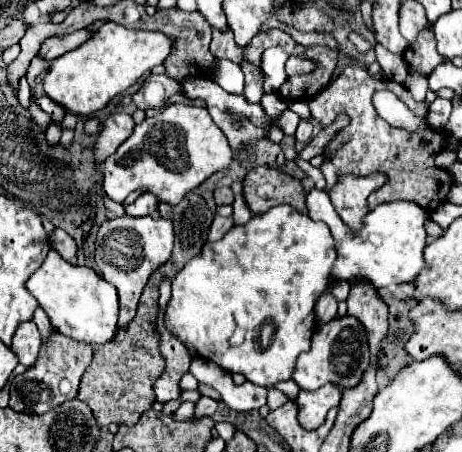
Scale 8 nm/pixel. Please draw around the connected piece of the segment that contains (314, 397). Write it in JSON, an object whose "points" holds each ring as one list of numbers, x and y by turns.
{"points":[[326,384,314,392,302,390,296,398,300,426,306,430,318,428,324,422,328,410,340,404,340,398,342,398,342,392,334,384]]}

